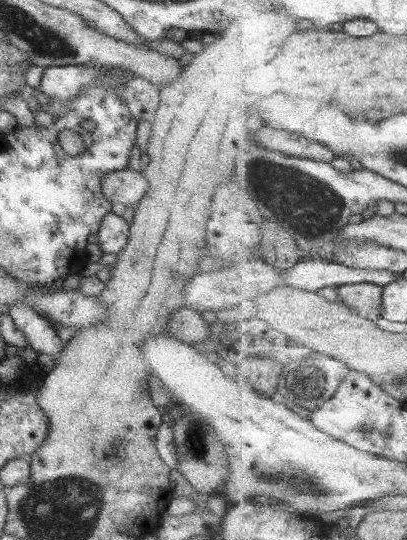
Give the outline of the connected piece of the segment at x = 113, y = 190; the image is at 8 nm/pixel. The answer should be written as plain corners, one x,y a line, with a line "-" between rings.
133,169
110,172
101,183
102,193
112,204
119,202
126,207
136,206
150,188
145,175

